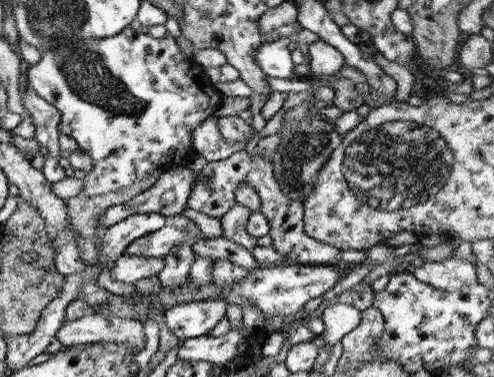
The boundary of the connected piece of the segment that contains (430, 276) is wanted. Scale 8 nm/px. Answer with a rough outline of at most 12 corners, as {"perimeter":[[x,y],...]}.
{"perimeter":[[455,256],[409,271],[439,290],[476,281],[476,266]]}

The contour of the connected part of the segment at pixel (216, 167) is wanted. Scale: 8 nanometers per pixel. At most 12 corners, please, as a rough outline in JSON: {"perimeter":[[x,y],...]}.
{"perimeter":[[257,146],[208,162],[186,207],[220,219],[251,187],[284,265],[345,265],[307,236]]}

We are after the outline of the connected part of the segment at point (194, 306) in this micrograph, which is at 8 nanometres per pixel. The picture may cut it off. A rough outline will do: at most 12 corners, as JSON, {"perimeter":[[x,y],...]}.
{"perimeter":[[219,299],[164,309],[179,341],[207,336],[223,318]]}

